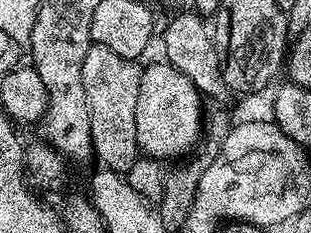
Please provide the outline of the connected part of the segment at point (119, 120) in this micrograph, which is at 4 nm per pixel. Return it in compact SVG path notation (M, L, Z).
M91 44L88 55L84 55L84 95L88 95L88 111L92 123L92 147L94 157L103 170L110 170L124 175L136 163L140 150L136 143L136 99L140 96L140 79L143 66L137 60L129 61L124 55L116 55L116 51L108 51L108 47Z

